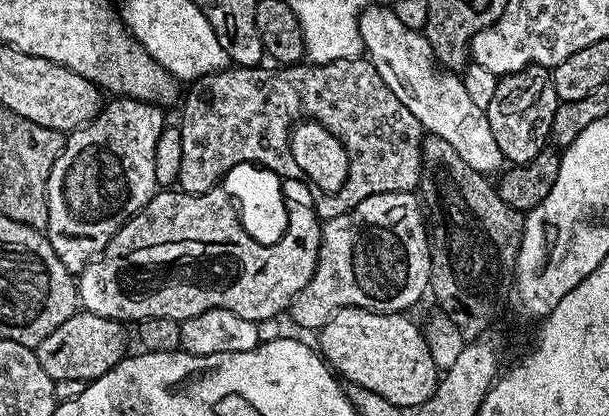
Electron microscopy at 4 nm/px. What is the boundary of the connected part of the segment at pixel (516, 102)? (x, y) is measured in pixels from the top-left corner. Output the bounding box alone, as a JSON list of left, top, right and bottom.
[486,65,560,166]

